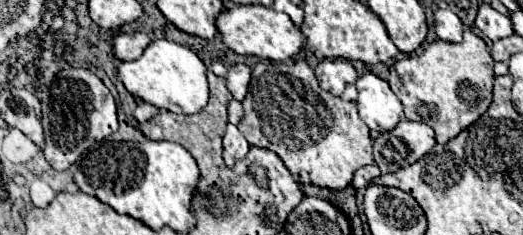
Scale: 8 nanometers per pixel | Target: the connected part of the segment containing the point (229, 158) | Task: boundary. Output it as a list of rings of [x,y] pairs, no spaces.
[[[228,123],[226,135],[224,135],[224,161],[228,167],[232,167],[238,159],[246,157],[246,153],[250,151],[250,145],[246,141],[246,137],[238,131],[236,125]]]

